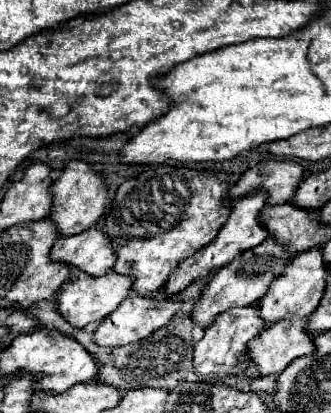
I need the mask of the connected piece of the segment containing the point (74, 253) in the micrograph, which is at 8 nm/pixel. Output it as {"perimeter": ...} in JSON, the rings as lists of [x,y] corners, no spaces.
{"perimeter":[[[89,227],[79,235],[59,237],[53,245],[51,259],[77,265],[89,275],[105,275],[111,271],[117,255],[113,251],[113,241],[99,227]]]}

